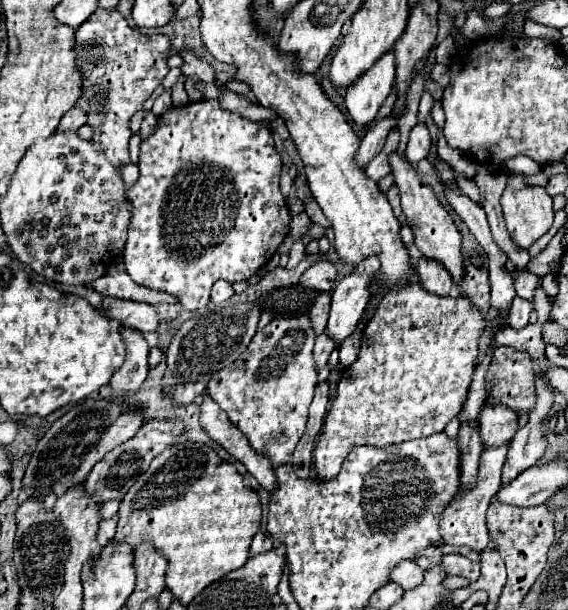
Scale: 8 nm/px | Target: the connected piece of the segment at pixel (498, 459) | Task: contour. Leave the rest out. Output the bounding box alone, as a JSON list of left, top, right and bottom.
[441,445,507,553]

